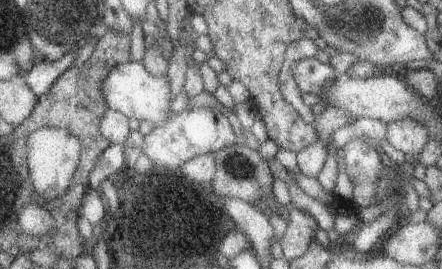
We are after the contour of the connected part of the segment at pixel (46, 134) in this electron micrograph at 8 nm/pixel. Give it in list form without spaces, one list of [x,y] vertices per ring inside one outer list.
[[[41,127],[29,133],[26,138],[25,162],[28,179],[37,196],[53,200],[66,192],[72,174],[79,164],[80,144],[78,137],[60,127]]]

